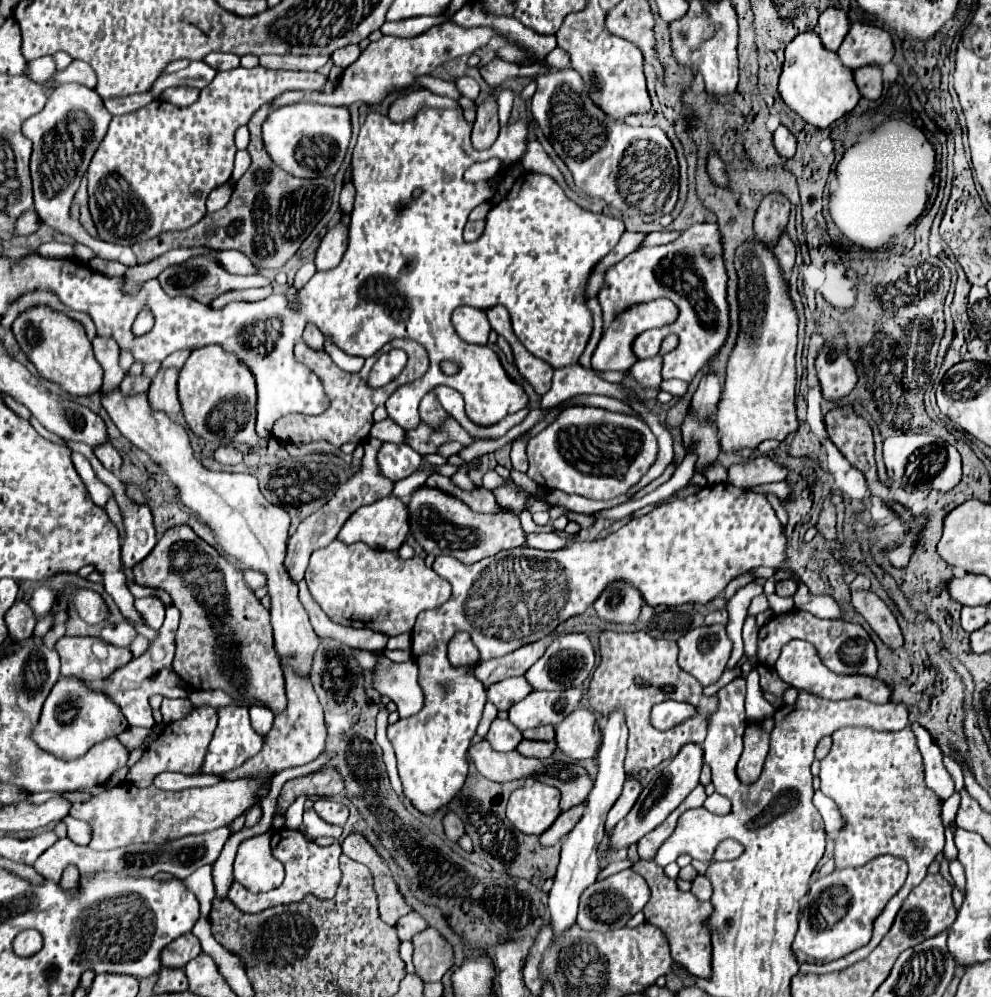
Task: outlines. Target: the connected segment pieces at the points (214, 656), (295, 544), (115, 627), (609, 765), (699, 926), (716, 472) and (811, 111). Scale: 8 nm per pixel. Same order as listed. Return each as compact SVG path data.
M174 526L162 534L150 558L134 566L134 580L142 586L164 588L172 596L172 604L180 610L180 628L176 632L176 656L172 670L192 688L192 690L224 690L236 700L260 700L274 714L284 712L284 676L280 668L278 654L274 650L270 611L254 596L254 592L244 582L242 570L230 564L216 548L198 538L188 526Z
M366 438L364 442L364 458L362 458L362 470L358 474L354 474L346 484L342 484L334 498L330 502L326 502L318 512L314 512L312 516L308 516L296 530L296 534L290 538L288 542L288 554L286 554L286 572L290 574L292 582L300 582L304 578L306 566L308 566L308 558L316 548L324 548L328 546L340 532L340 528L344 526L344 522L352 516L352 512L356 512L360 506L364 504L372 504L384 496L390 494L390 482L388 478L378 474L378 464L376 464L376 454L382 446L382 440L378 438Z
M120 622L120 624L106 624L102 628L102 640L114 644L114 646L128 646L132 642L132 638L136 636L136 630L128 624L128 622Z
M612 710L608 714L608 720L604 724L602 734L604 734L604 740L602 740L602 746L598 752L598 776L596 776L594 788L588 796L588 804L586 804L586 812L584 812L582 820L574 826L574 830L566 836L566 840L562 844L560 866L558 866L558 872L554 876L554 886L550 890L550 896L548 896L548 908L552 914L554 936L560 936L564 930L568 930L576 922L578 898L592 882L596 882L596 878L602 870L600 858L598 858L598 846L600 846L604 832L606 832L604 830L606 814L614 806L614 802L618 800L618 796L622 792L622 784L626 780L624 756L626 756L628 730L626 730L626 716L622 714L622 710Z
M638 860L634 864L634 872L638 872L648 882L652 892L648 904L644 906L646 922L658 926L668 936L674 962L684 966L684 970L696 978L710 978L710 930L706 926L706 920L714 910L710 902L698 900L692 892L678 890L676 880L668 878L664 870L652 860Z
M714 462L714 466L710 466L710 470L706 470L706 478L708 478L708 484L724 482L726 480L726 468L720 462Z
M814 30L798 34L788 44L786 62L780 76L780 94L796 114L818 128L828 128L832 122L852 112L862 98L854 82L854 72L840 62L836 52L830 52L822 46Z

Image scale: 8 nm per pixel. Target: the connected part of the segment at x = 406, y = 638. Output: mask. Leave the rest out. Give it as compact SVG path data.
M403 633L394 637L390 637L386 648L389 650L404 650L411 647L411 634Z

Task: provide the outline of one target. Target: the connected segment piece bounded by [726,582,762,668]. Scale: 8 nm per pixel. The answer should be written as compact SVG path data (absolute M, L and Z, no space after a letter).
M746 584L744 588L738 588L736 594L728 600L728 626L726 626L727 635L733 642L733 650L727 663L727 668L735 668L740 658L744 654L744 643L742 639L742 628L744 618L748 614L748 607L752 598L762 594L760 584Z

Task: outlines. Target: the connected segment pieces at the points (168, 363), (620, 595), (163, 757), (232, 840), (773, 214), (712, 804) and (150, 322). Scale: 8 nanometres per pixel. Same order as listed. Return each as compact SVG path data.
M180 350L180 352L174 352L174 354L166 356L166 360L162 362L162 368L182 368L188 356L190 356L190 350Z
M614 582L608 590L598 596L594 608L602 620L630 624L638 618L642 606L642 594L634 590L634 586L626 586L626 582Z
M200 706L194 708L186 718L166 724L158 738L146 746L142 758L128 770L128 782L138 786L150 786L160 772L180 772L180 774L202 774L202 762L208 750L208 742L218 724L218 708Z
M236 832L228 838L222 854L218 856L218 860L212 864L212 878L214 878L214 886L216 886L216 892L220 896L226 896L228 894L228 888L232 884L232 862L234 862L234 852L236 852L236 846L246 840L246 838L252 838L248 832Z
M768 194L766 200L758 206L754 216L754 232L756 238L762 238L762 242L770 244L778 240L778 236L786 230L790 214L790 200L784 194Z
M714 792L712 796L708 796L708 798L706 798L704 808L706 808L706 810L710 810L710 812L714 812L714 814L724 816L724 814L728 814L728 812L730 812L730 800Z
M140 310L134 320L134 326L132 326L132 330L134 330L134 334L144 334L146 330L152 330L152 326L154 326L154 316L150 310Z

